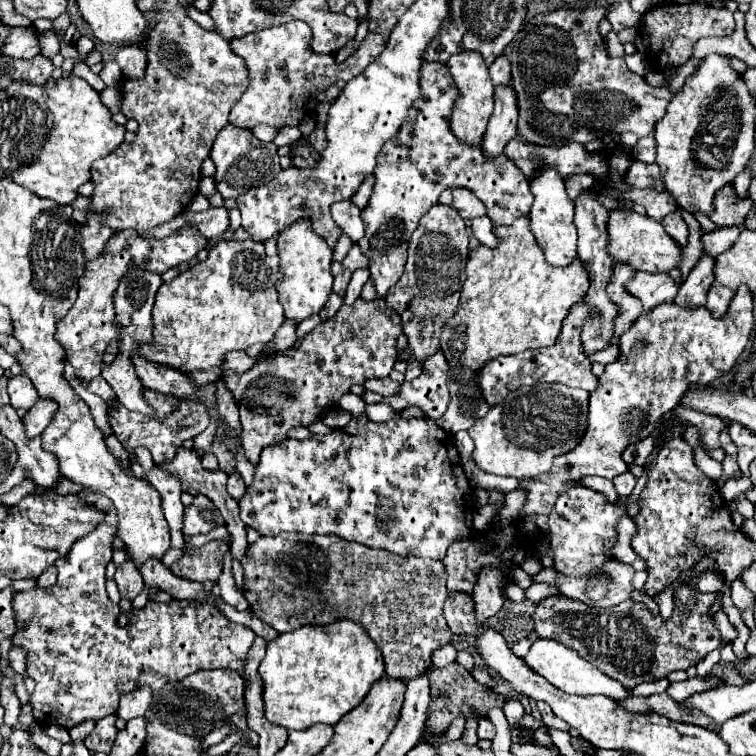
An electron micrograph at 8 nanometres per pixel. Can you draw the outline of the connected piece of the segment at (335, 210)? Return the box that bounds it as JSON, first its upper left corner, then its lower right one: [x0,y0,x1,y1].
[331,202,363,242]

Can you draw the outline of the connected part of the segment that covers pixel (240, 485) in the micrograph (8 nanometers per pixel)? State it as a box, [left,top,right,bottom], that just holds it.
[227,472,247,500]

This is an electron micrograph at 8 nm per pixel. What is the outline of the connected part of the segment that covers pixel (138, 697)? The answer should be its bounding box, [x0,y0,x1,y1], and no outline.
[119,688,151,722]

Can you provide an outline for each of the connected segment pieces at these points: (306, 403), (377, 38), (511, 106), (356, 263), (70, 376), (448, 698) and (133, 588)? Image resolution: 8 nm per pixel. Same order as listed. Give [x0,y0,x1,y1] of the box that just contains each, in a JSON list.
[[221,298,403,462],[231,20,385,128],[483,84,519,158],[343,244,369,272],[63,360,113,438],[425,662,507,736],[115,560,145,600]]

